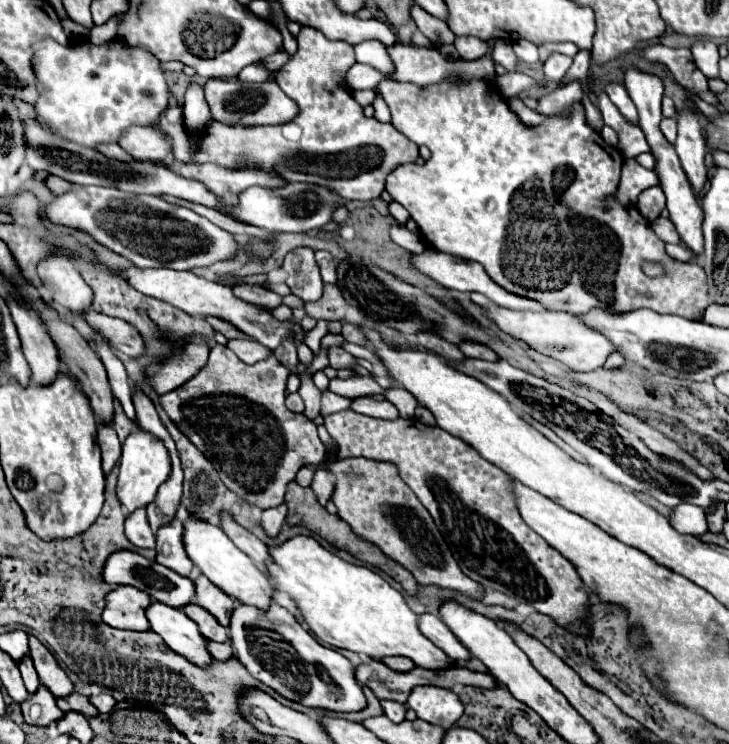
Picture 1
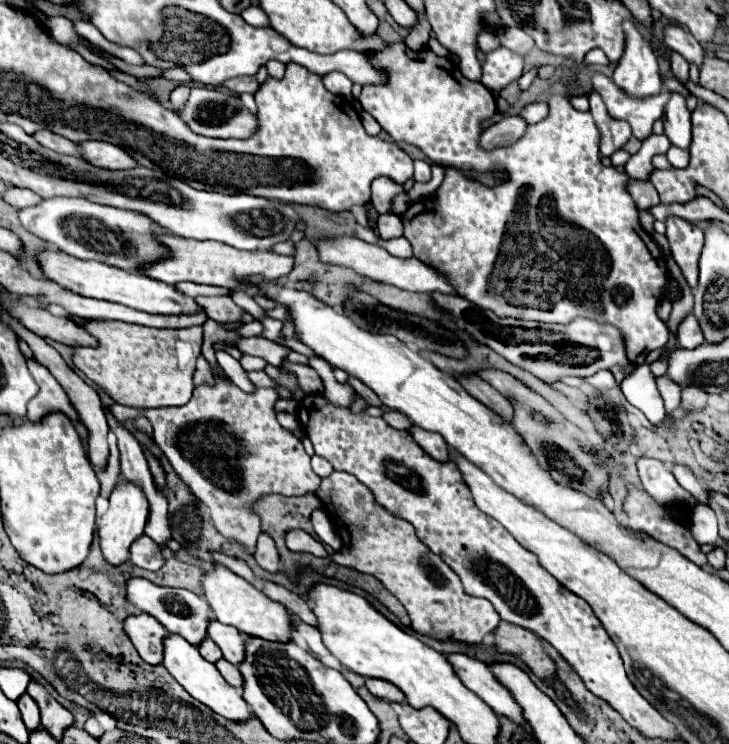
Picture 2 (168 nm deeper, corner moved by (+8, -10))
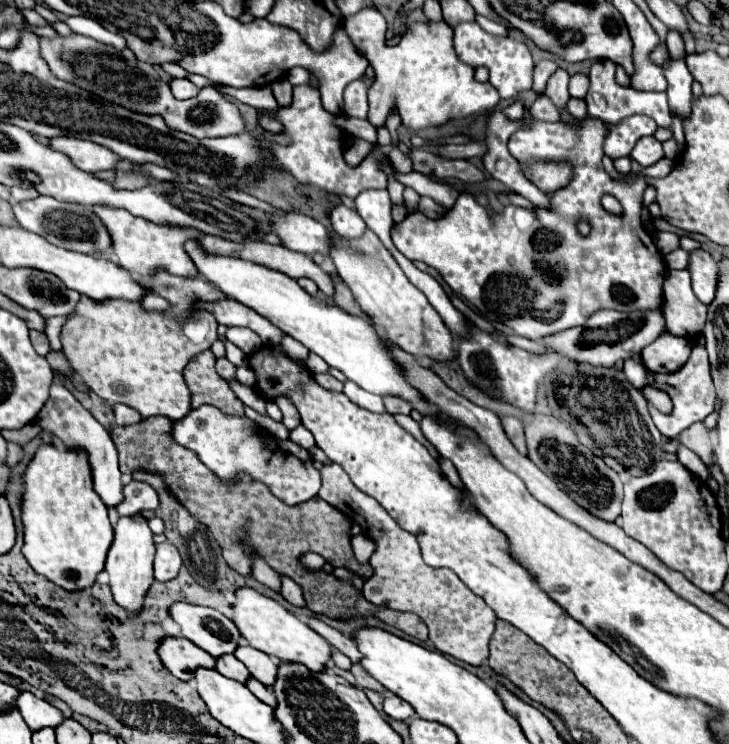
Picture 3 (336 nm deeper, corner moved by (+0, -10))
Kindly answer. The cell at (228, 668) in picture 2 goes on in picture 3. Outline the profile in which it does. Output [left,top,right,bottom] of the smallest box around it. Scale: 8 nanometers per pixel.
[246,678,276,708]

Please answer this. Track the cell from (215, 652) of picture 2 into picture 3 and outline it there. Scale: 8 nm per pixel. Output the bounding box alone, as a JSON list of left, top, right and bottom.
[216,654,250,684]

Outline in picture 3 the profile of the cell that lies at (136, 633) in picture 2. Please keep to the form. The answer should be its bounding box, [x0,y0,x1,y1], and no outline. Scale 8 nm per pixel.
[158,638,216,682]

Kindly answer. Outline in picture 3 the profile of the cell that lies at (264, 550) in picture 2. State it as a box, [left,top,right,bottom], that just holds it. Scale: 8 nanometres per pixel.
[282,576,306,608]

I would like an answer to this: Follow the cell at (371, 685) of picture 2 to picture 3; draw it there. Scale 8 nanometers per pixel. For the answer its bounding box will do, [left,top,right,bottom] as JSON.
[384,694,414,722]

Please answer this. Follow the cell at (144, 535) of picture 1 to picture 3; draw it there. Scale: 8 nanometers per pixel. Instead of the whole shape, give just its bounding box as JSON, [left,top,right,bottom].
[154,542,182,582]

